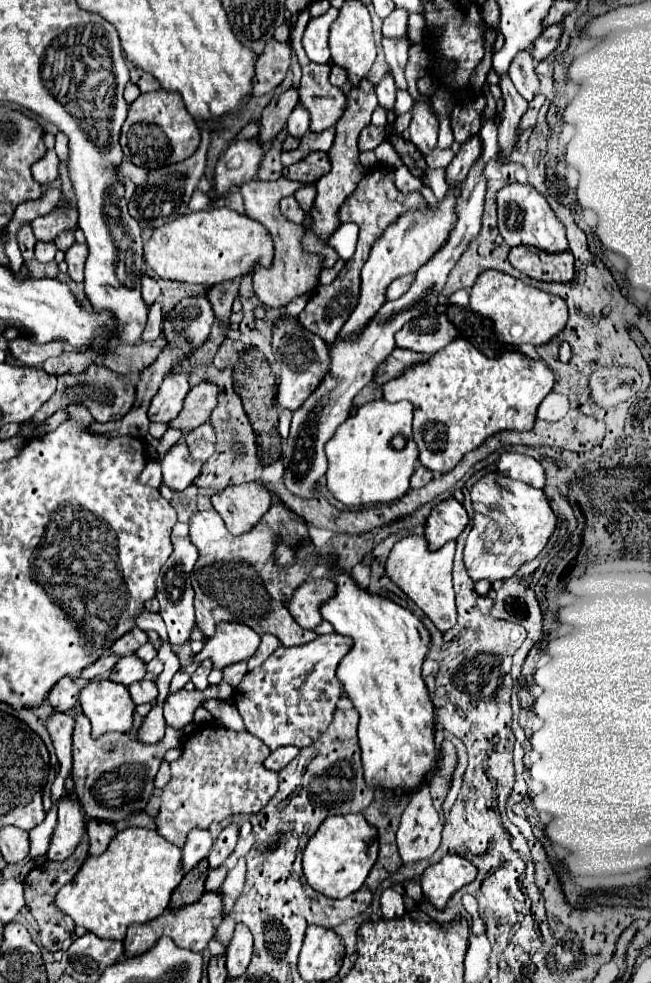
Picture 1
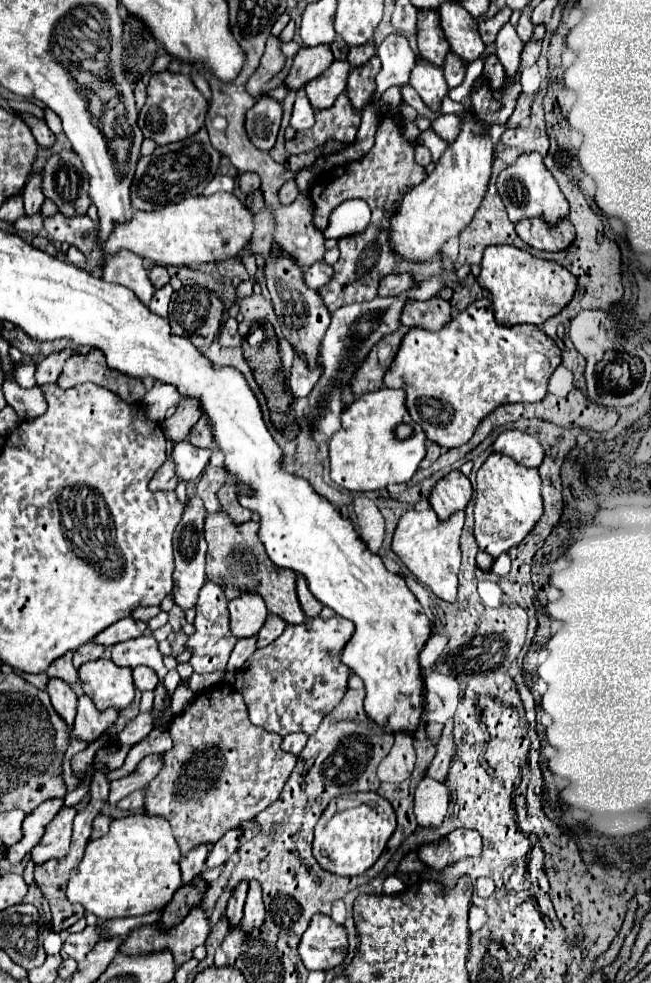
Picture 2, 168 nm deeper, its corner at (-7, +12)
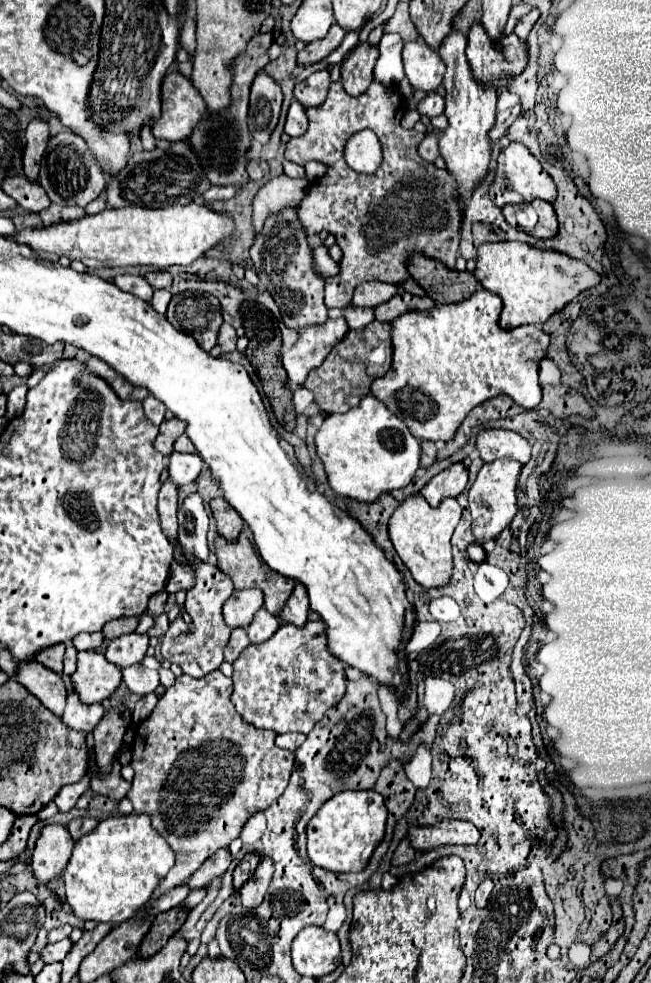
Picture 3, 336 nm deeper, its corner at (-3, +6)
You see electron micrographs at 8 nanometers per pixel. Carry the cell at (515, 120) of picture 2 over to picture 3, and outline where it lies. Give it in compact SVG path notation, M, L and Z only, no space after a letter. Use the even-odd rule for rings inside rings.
M515 105L515 107L507 109L507 111L497 113L497 117L495 117L495 125L493 125L493 129L489 131L489 139L491 139L491 141L501 139L501 135L509 129L509 125L515 121L515 117L519 115L519 111L521 111L521 107Z

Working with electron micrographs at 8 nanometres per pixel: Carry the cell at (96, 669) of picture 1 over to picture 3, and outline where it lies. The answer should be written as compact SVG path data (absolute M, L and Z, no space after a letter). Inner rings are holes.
M67 645L67 651L65 651L65 657L63 657L63 663L65 663L65 669L63 673L65 675L71 675L75 671L75 663L77 663L77 649L73 645Z

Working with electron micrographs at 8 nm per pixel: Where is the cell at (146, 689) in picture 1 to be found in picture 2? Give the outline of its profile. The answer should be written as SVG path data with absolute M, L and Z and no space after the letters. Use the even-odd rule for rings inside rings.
M141 665L141 667L135 667L135 669L133 669L133 681L135 681L135 687L137 687L137 689L141 689L141 691L151 691L151 689L157 687L159 677L157 677L157 673L155 673L153 669Z

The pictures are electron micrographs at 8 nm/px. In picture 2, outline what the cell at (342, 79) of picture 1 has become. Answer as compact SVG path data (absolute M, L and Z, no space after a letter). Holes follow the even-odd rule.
M373 43L359 45L359 47L351 47L349 49L347 61L351 63L351 67L359 67L359 65L365 65L373 55L375 55L375 45Z

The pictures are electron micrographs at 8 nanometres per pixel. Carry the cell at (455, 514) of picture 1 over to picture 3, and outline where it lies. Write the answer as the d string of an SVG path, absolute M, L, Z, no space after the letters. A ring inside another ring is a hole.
M453 463L451 467L437 473L423 489L421 495L429 505L441 503L445 497L457 497L467 487L467 467L463 463Z

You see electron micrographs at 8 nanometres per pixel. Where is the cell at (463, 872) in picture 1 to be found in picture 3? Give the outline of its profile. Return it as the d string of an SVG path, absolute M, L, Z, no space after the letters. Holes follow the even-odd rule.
M443 819L437 825L427 825L427 827L409 827L409 841L415 849L427 851L439 845L475 845L479 839L479 829L461 819Z

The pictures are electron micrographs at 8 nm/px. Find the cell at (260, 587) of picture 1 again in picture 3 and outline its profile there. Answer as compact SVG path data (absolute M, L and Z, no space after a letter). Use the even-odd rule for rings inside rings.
M243 525L243 531L241 531L237 541L229 543L227 539L217 537L215 545L217 545L217 551L215 551L217 567L221 567L221 571L225 571L233 579L235 589L247 589L247 587L263 589L263 593L265 593L265 609L269 609L269 613L277 615L277 609L281 609L285 605L285 599L289 599L289 595L291 595L291 591L295 587L295 581L285 577L285 575L275 573L273 569L269 569L269 565L261 559L261 555L255 549L255 541L253 541L253 533L251 533L249 525Z

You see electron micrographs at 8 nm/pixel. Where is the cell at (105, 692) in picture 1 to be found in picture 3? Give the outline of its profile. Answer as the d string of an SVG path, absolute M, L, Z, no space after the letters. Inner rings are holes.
M79 651L71 683L83 703L101 703L119 687L121 669L111 665L103 653Z

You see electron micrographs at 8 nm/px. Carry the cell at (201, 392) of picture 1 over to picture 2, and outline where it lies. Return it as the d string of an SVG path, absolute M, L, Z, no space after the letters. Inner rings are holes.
M183 397L181 403L177 405L175 415L171 419L165 419L163 425L161 425L165 437L171 439L173 443L183 441L191 433L193 425L201 419L201 415L203 415L203 411L201 411L199 401L197 399Z

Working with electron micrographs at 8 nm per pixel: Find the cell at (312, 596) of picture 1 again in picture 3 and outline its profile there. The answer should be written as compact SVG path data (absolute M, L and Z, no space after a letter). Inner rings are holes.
M297 583L291 597L287 599L285 607L277 613L277 617L283 623L291 623L297 627L303 627L307 623L307 613L309 613L309 597L307 597L307 589L303 583Z

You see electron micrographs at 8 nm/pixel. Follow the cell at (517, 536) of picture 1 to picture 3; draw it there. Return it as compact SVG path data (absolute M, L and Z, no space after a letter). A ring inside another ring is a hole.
M499 459L493 463L485 463L469 489L469 509L473 517L473 535L477 541L495 539L501 529L505 529L517 513L517 479L521 473L521 463L511 459Z

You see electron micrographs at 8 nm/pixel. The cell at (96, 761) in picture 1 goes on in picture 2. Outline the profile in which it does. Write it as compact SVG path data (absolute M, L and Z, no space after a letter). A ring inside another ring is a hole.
M83 695L79 697L79 709L73 723L73 737L79 741L95 741L103 733L109 733L109 729L115 725L119 717L119 711L107 709L107 713L99 713L93 705L93 701Z

